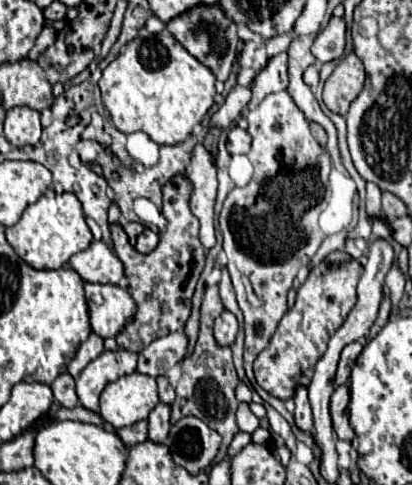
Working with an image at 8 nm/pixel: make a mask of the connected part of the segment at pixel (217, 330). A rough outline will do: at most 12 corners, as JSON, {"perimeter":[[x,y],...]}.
{"perimeter":[[224,311],[214,323],[218,347],[230,347],[238,333],[238,321]]}

